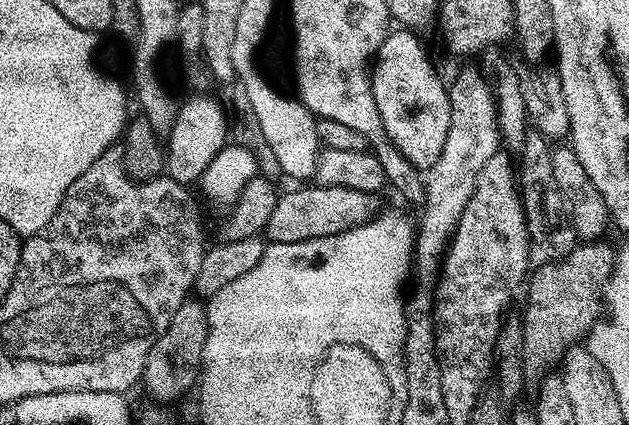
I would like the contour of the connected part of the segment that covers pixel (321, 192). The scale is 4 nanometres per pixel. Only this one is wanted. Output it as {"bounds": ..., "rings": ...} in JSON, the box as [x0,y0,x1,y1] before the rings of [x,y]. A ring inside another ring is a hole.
{"bounds":[265,183,384,244],"rings":[[[317,183],[295,186],[292,192],[284,191],[277,206],[273,206],[273,215],[269,217],[265,229],[266,239],[272,244],[305,242],[307,239],[348,232],[351,228],[361,226],[378,216],[384,207],[383,198],[377,192],[349,190],[345,186],[325,186]]]}

